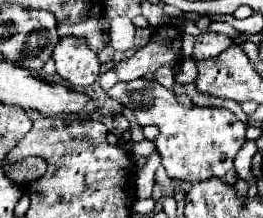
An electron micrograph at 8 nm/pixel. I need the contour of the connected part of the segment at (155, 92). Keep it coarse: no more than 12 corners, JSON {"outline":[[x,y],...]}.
{"outline":[[148,79],[106,93],[156,125],[168,177],[238,181],[246,125]]}

